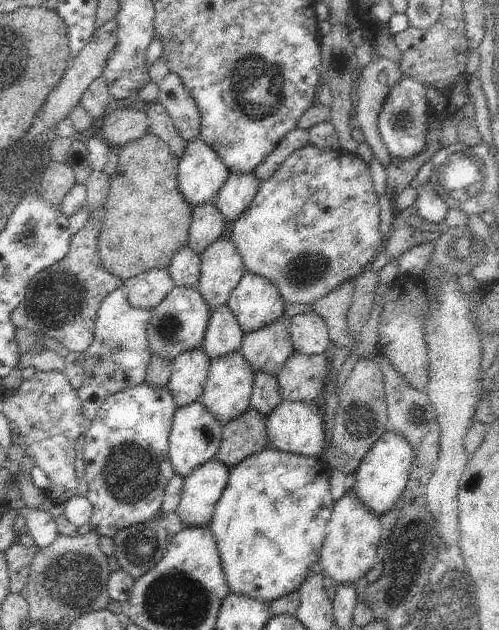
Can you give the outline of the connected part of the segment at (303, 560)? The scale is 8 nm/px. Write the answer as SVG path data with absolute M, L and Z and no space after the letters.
M269 446L249 455L230 470L208 527L216 540L231 593L259 599L270 606L278 598L299 592L300 586L310 577L311 570L317 566L329 531L328 522L335 504L329 488L331 475L329 466L320 457L286 453Z

